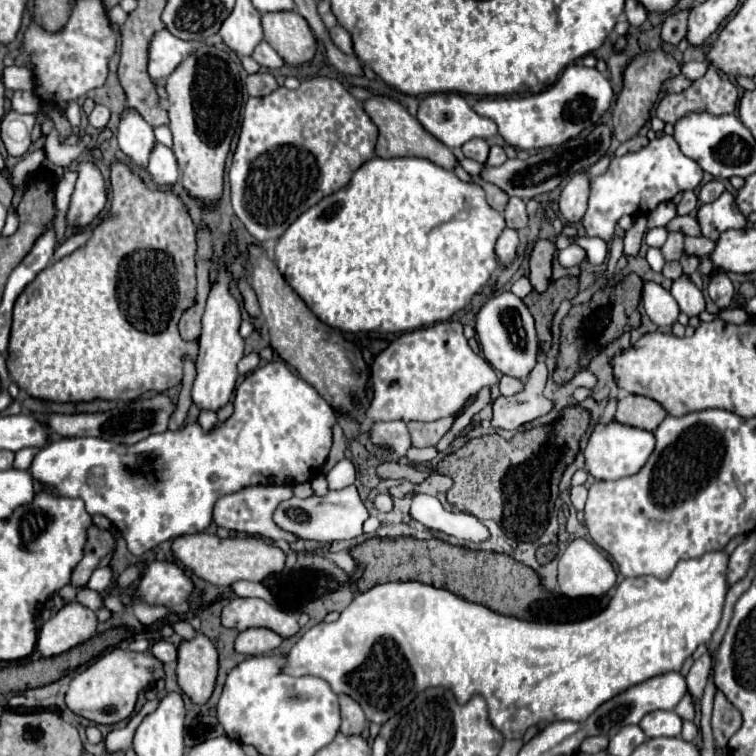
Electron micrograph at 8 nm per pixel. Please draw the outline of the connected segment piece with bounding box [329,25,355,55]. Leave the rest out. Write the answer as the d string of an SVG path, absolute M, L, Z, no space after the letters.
M337 25L337 27L329 29L329 35L331 35L333 43L335 43L343 53L355 55L355 51L353 51L353 41L351 41L351 35L349 35L347 29L343 29L341 25Z

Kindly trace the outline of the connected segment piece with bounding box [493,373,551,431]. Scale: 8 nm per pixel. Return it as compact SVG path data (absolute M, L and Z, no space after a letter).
M533 373L525 389L517 395L499 397L493 401L493 425L503 429L517 429L551 409L551 403L541 395L533 393Z

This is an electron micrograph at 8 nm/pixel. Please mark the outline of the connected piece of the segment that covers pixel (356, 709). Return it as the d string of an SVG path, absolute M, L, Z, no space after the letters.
M339 695L339 705L341 705L341 719L343 719L341 731L345 735L359 735L367 727L363 709L349 695Z

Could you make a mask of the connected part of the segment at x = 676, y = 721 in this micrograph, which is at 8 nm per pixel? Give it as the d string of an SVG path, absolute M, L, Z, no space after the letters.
M653 711L639 723L647 737L679 737L683 719L675 711Z

